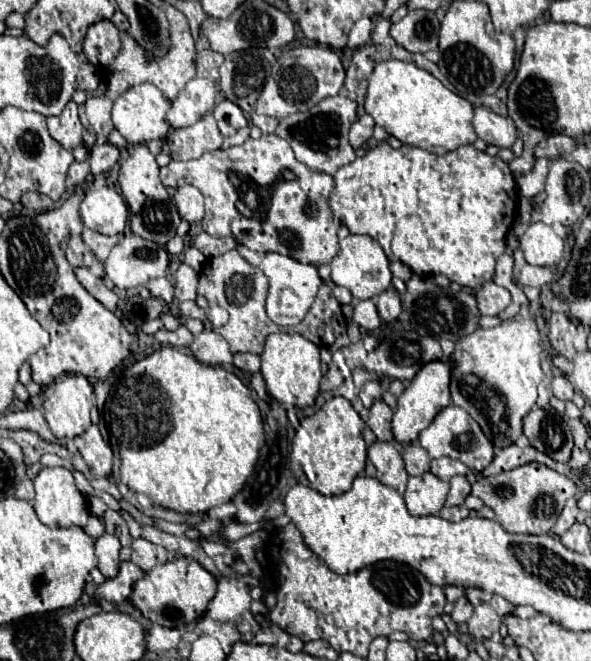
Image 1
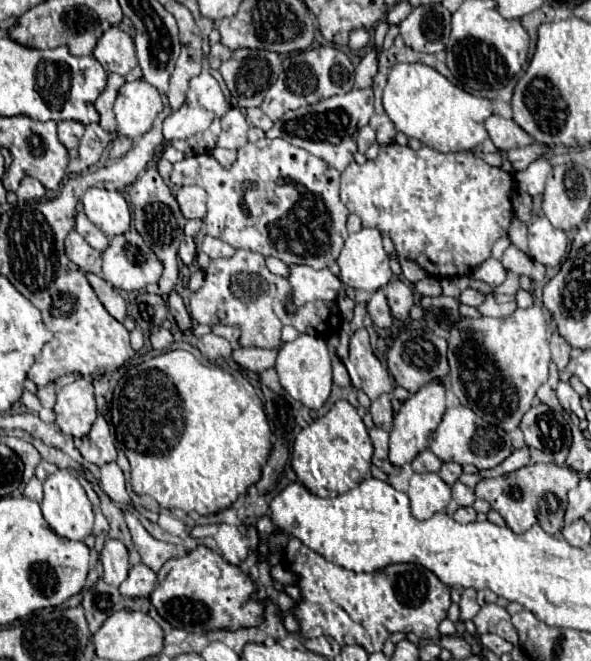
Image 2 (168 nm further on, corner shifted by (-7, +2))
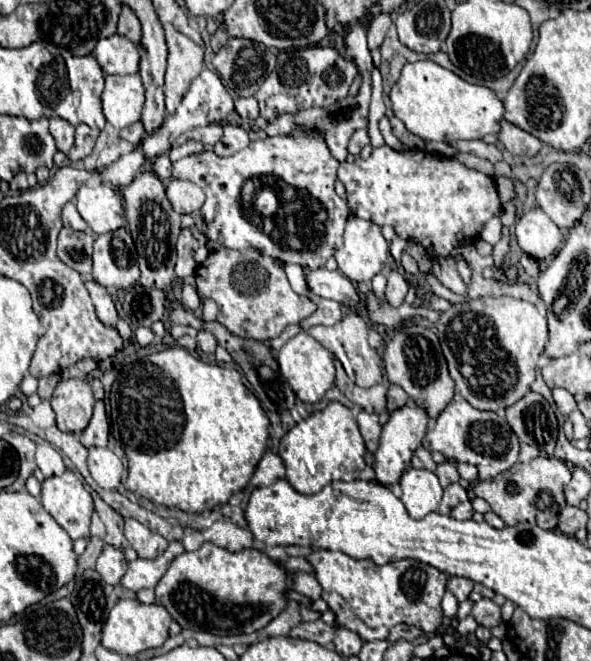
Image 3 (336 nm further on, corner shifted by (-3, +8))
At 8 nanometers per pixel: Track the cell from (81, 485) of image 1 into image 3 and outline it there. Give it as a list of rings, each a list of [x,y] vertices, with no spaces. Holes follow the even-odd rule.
[[[133,518],[125,520],[125,538],[129,540],[139,558],[157,558],[169,546],[169,542],[163,536],[151,532],[145,524]]]

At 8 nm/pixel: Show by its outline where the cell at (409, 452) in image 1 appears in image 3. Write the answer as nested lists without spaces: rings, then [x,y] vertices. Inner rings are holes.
[[[421,446],[421,448],[417,448],[417,450],[415,451],[414,456],[412,458],[412,466],[413,461],[415,461],[415,458],[417,459],[418,464],[420,464],[420,467],[427,470],[431,470],[431,472],[433,472],[433,470],[435,470],[435,466],[437,466],[437,464],[433,462],[431,454],[429,454],[429,452],[427,452],[427,450],[423,448],[423,446]]]

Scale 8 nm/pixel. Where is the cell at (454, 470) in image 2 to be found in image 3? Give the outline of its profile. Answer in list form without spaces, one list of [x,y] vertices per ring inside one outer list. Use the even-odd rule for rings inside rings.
[[[443,462],[443,464],[437,466],[435,476],[439,478],[439,484],[441,484],[443,488],[447,488],[447,486],[453,484],[453,482],[459,482],[459,472],[457,472],[457,468],[455,468],[453,464],[447,464],[447,462]]]

